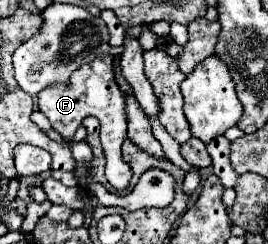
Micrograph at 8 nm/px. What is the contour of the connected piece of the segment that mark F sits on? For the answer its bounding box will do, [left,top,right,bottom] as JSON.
[37,55,131,189]

